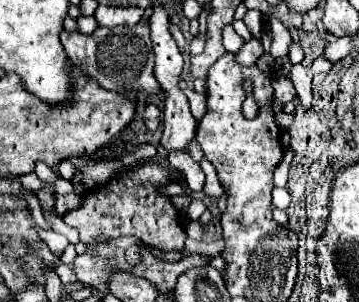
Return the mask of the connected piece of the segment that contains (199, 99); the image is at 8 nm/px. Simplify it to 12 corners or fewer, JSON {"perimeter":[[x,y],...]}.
{"perimeter":[[186,82],[179,87],[191,103],[193,117],[207,113],[207,97],[189,89]]}

